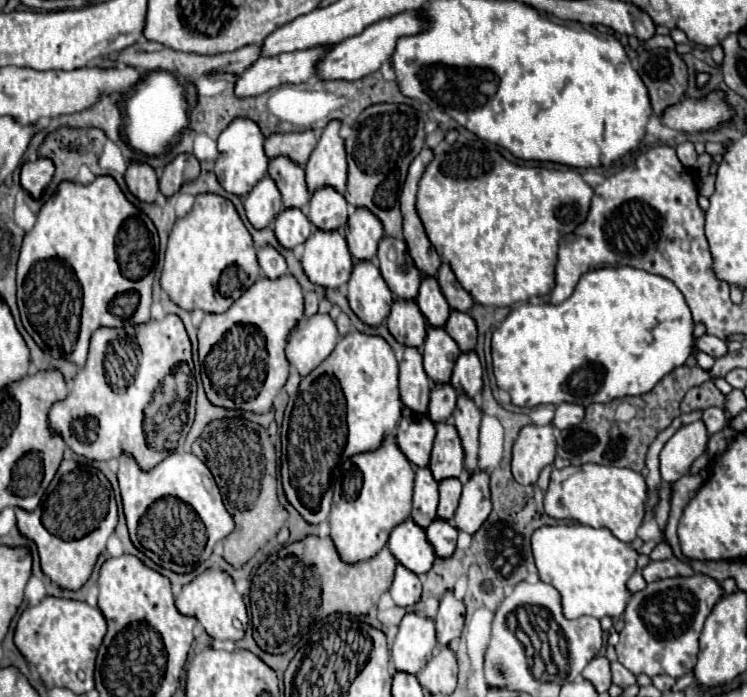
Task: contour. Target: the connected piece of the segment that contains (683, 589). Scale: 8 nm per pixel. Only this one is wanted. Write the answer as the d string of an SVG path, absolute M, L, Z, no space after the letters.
M695 573L693 577L657 579L653 583L647 583L643 591L631 595L625 607L625 627L619 633L619 643L615 647L619 663L623 663L635 675L685 675L695 667L699 653L699 633L703 631L703 623L713 605L721 597L721 583L703 573Z

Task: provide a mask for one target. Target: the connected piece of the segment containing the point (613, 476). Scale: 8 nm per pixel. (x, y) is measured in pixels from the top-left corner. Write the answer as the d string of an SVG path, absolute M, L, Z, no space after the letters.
M597 463L569 465L553 469L549 489L545 493L545 513L553 519L571 519L589 527L607 527L617 539L631 543L645 517L645 501L645 479L633 469Z

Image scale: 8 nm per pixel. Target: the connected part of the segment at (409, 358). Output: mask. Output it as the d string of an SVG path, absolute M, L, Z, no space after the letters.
M407 347L405 357L399 365L399 391L401 401L415 413L425 413L429 405L433 381L423 369L423 359L417 347Z

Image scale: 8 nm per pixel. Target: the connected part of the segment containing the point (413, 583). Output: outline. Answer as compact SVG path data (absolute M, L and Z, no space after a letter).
M397 563L395 579L393 579L393 585L391 585L389 593L391 593L393 601L399 607L409 607L409 605L417 603L419 597L421 597L421 579L419 579L419 575L415 575L413 571L407 571L407 567Z

